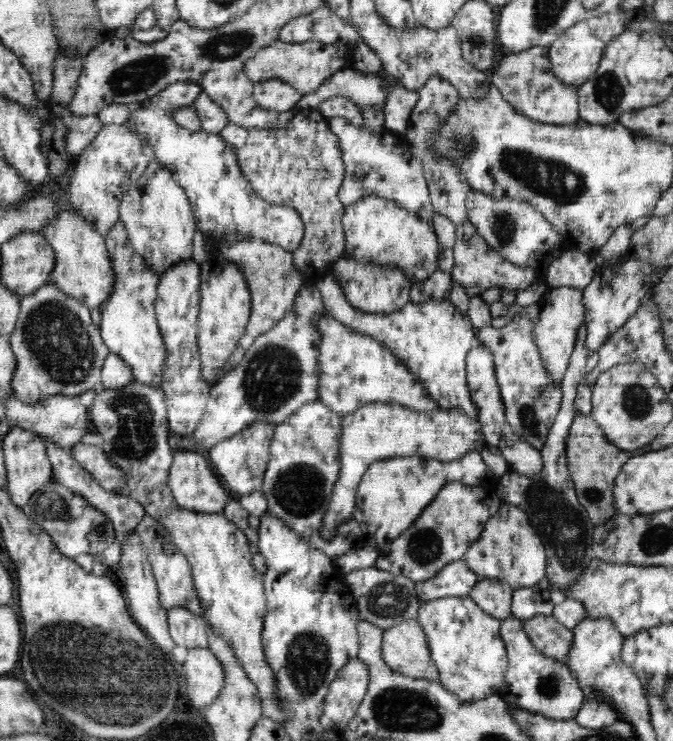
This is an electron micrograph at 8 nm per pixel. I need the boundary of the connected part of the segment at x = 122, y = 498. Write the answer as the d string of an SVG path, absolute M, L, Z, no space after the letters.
M44 440L44 446L47 450L50 462L52 463L53 479L58 481L62 486L69 488L72 492L79 494L90 504L92 508L99 510L112 523L115 532L115 540L119 543L126 540L126 534L142 522L144 515L147 513L139 501L132 500L126 494L116 494L114 491L106 491L98 481L86 472L79 462L74 460L70 449L60 448L49 440Z

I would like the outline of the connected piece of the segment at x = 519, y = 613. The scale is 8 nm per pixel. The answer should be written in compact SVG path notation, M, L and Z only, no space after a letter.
M542 584L513 589L511 614L522 620L538 615L552 615L557 598Z

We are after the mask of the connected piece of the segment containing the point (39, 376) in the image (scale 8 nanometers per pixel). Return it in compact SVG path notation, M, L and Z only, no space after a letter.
M51 282L33 294L21 298L15 329L8 335L17 364L11 385L18 399L34 404L50 395L79 396L87 390L101 387L101 368L110 350L102 342L99 327L94 325L90 317L90 309L82 302L66 297L66 294Z

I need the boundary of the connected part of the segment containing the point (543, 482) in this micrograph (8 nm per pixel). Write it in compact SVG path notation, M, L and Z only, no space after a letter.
M585 324L578 327L577 334L574 352L572 352L567 371L560 384L563 394L561 408L554 425L550 428L544 448L540 451L543 458L541 472L534 477L524 477L516 471L506 471L493 483L502 501L521 508L529 516L531 525L535 528L545 548L547 557L545 580L555 588L555 592L564 592L569 586L575 585L582 571L595 558L591 545L595 526L590 522L588 513L579 503L567 465L566 439L569 428L574 422L574 416L576 416L577 386L590 370L594 370L600 355L598 351L588 349Z

